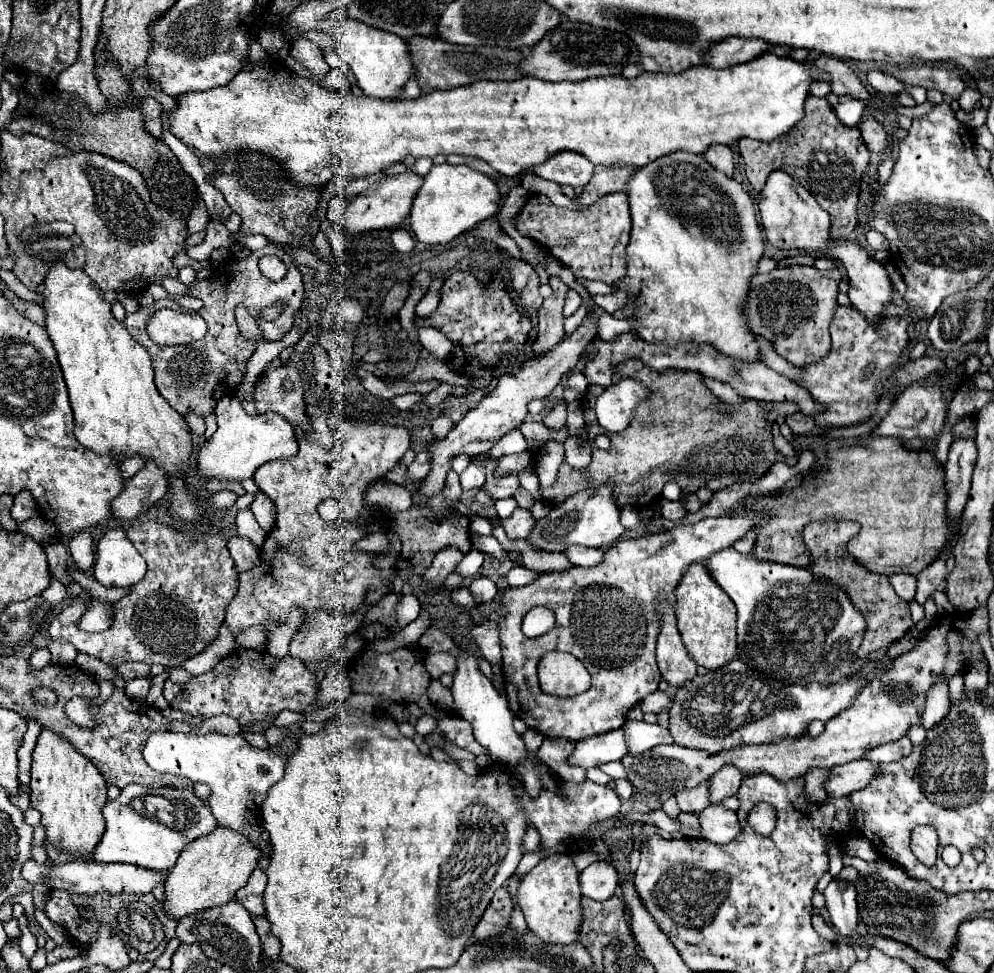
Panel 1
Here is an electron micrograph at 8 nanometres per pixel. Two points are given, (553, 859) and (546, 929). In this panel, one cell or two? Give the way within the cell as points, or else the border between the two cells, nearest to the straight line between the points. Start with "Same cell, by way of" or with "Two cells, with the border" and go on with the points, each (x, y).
Same cell, by way of (557, 889)

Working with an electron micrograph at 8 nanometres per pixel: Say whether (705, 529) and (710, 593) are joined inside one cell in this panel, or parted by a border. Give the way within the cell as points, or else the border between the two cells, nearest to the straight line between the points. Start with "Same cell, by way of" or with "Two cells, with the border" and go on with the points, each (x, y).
Two cells, with the border (674, 592), (675, 589), (678, 587), (680, 580), (683, 578), (685, 571), (688, 570), (688, 568), (692, 564), (704, 563)

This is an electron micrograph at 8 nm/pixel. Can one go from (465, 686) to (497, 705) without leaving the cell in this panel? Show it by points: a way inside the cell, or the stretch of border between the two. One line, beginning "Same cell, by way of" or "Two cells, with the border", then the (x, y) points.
Same cell, by way of (478, 703)

